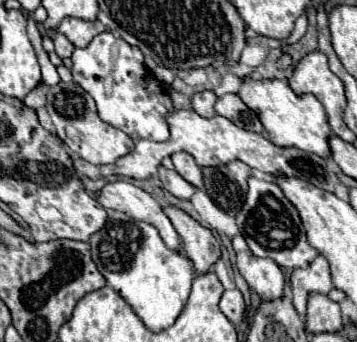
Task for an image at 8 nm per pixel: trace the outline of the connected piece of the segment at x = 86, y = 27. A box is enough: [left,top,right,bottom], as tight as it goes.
[59,18,105,48]

